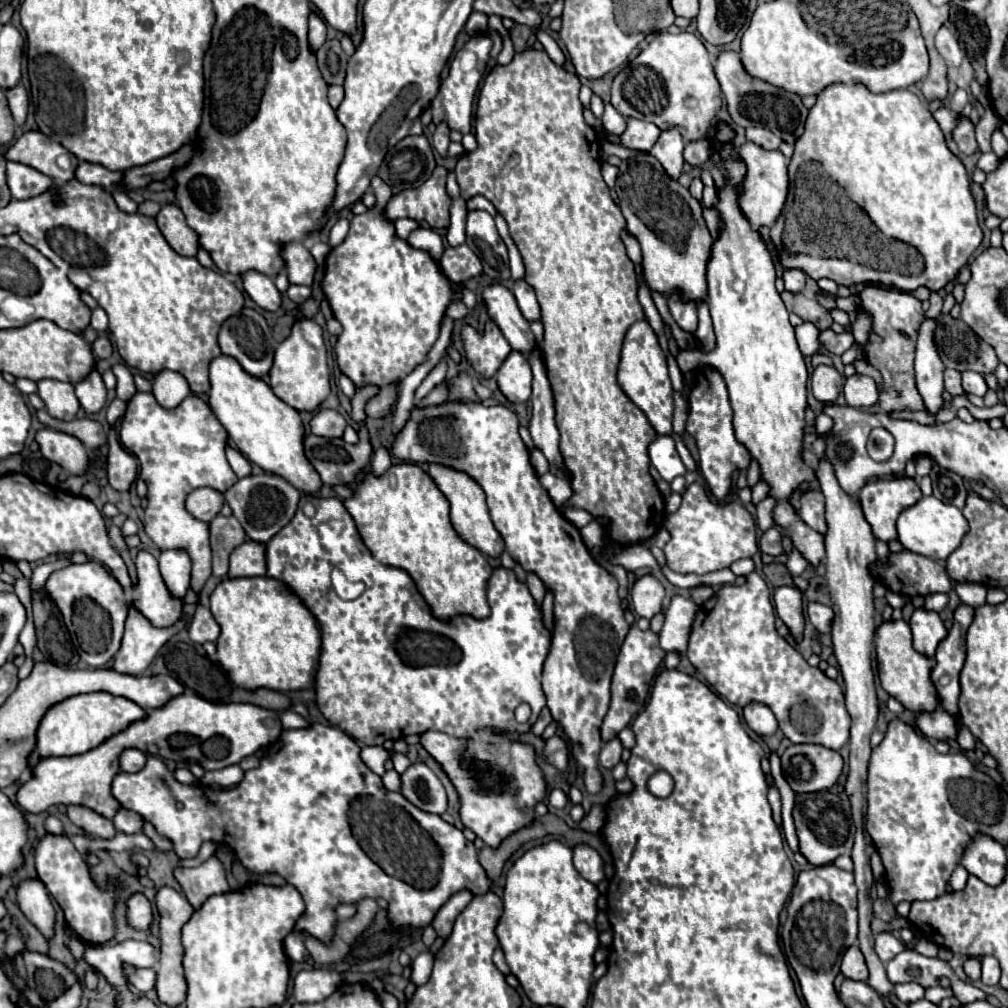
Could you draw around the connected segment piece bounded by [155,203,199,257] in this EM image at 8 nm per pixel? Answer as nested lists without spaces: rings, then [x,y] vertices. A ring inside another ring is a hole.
[[[167,203],[161,207],[159,215],[156,216],[159,231],[167,239],[167,243],[179,253],[193,257],[199,249],[199,237],[197,233],[187,225],[183,211],[175,203]]]

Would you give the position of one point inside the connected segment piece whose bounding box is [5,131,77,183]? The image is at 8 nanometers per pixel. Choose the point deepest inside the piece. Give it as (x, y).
(33, 148)

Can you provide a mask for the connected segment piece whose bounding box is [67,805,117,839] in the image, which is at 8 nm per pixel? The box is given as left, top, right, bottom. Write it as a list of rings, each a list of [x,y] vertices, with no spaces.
[[[69,805],[67,807],[67,815],[69,819],[81,827],[85,833],[89,835],[95,835],[97,839],[113,839],[117,835],[111,819],[95,813],[93,809],[89,807],[83,807],[83,805]]]

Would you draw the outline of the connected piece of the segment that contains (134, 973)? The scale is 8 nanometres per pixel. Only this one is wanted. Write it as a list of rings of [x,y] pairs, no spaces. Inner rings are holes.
[[[125,965],[123,967],[127,979],[131,985],[135,985],[139,991],[151,991],[155,985],[155,971],[153,969],[135,969]]]

